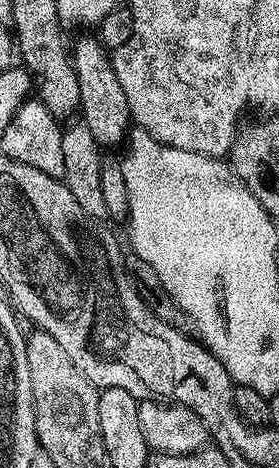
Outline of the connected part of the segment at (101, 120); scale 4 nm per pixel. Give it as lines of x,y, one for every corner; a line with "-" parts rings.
91,35
91,37
77,38
75,45
73,41
70,55
79,88
78,112
81,114
85,127
89,129
89,135
93,137
96,146
99,147
115,145
119,140
122,142
129,131
127,100
125,91
121,91
121,85
117,83
108,50
104,49
98,36

